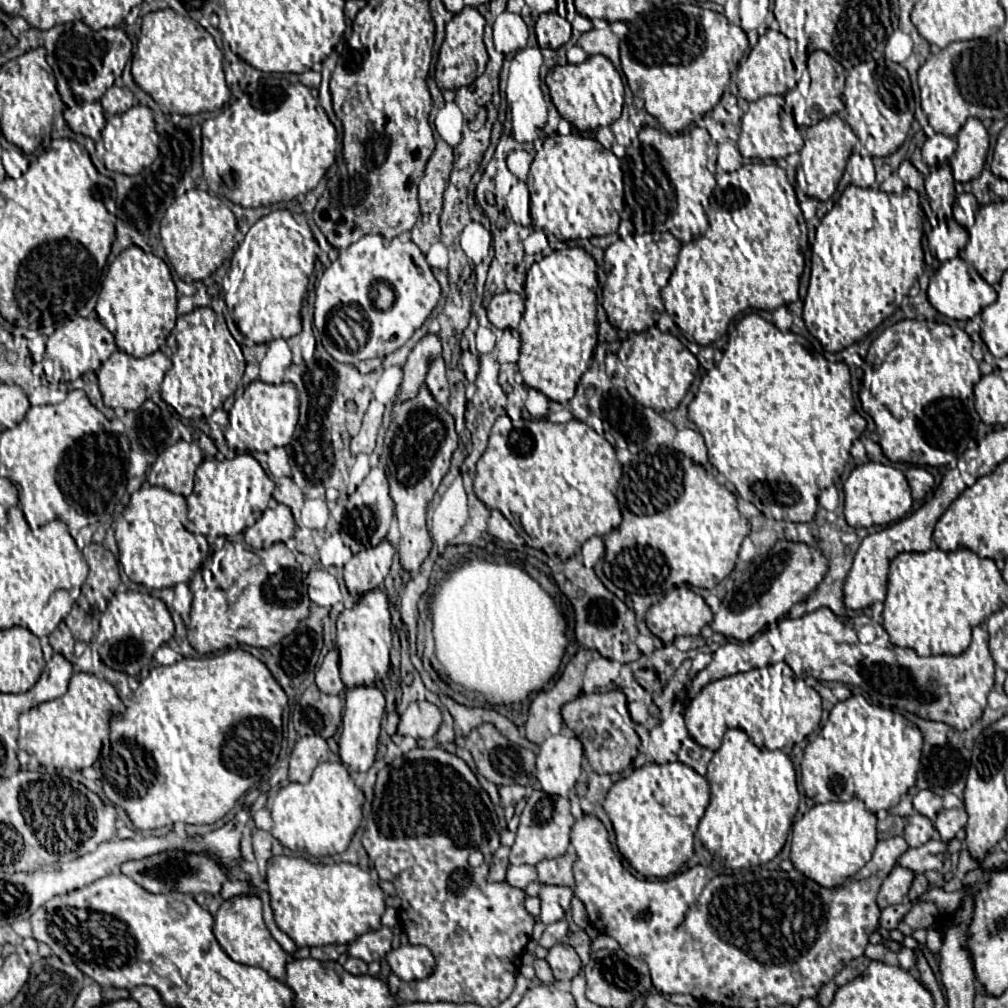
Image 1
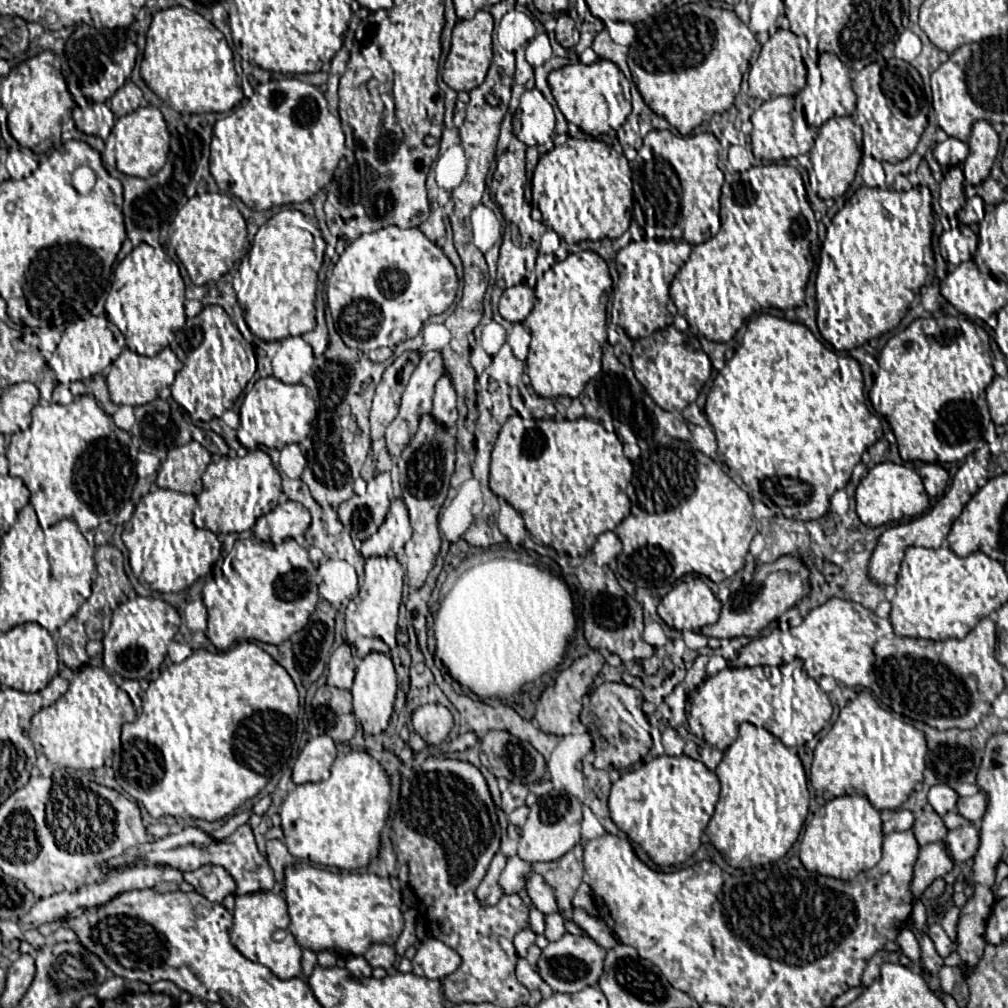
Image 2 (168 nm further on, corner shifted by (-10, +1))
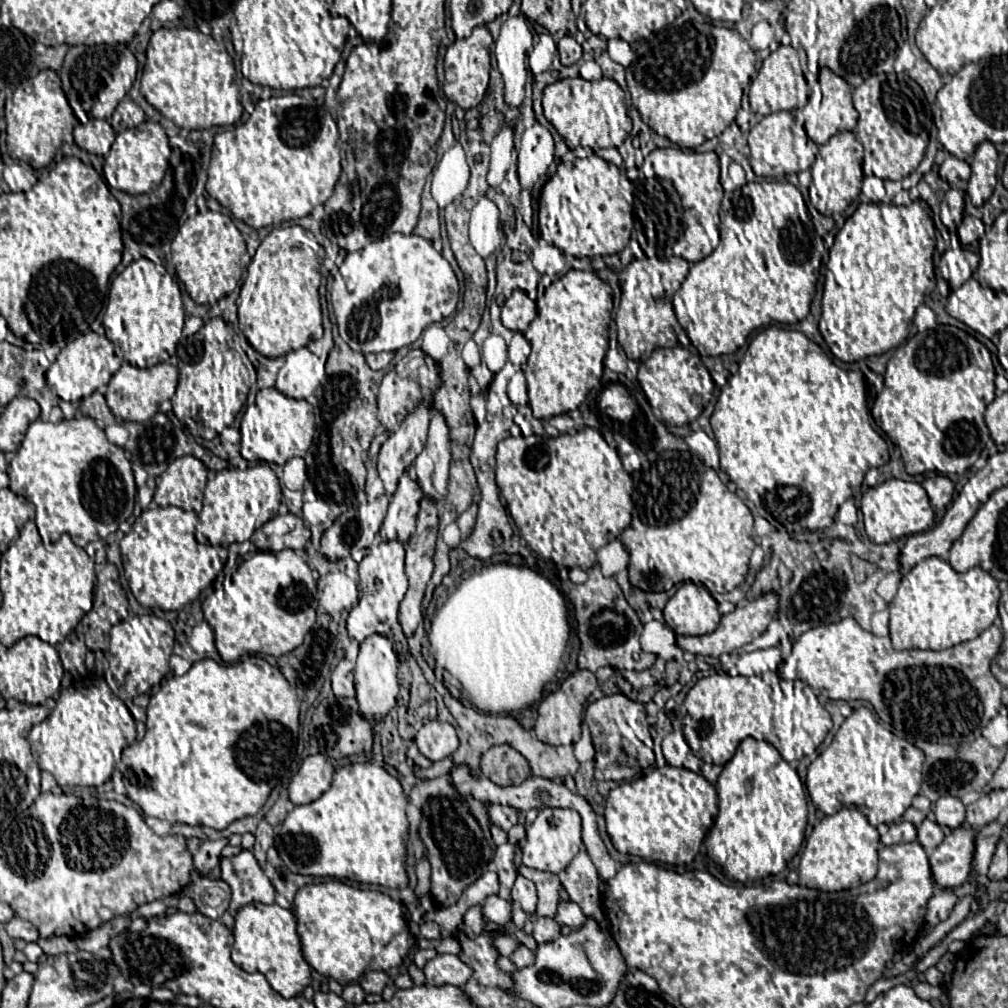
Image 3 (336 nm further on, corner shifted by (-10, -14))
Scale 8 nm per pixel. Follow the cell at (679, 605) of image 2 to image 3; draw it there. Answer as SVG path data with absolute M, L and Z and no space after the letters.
M683 583L663 609L667 625L677 635L707 635L721 621L717 601L703 585Z

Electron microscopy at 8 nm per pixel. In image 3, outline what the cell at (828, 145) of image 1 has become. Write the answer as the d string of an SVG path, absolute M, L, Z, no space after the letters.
M851 131L833 135L825 145L819 147L819 155L811 167L812 183L809 187L810 202L819 213L831 217L833 213L843 213L851 201L861 193L863 181L864 148Z

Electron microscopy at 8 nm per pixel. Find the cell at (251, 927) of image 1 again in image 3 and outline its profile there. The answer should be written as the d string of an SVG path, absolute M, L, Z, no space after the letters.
M249 903L241 907L241 911L235 915L235 927L233 927L233 963L241 969L253 973L261 971L271 987L281 993L283 997L295 997L301 995L307 985L311 985L311 967L303 957L301 951L301 939L297 935L297 919L293 911L279 907L277 903L263 905L263 903Z

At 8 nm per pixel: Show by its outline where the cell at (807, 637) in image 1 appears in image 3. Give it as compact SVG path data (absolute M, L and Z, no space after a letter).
M847 617L839 623L821 625L803 633L793 643L791 654L779 669L778 676L787 680L805 681L813 689L825 691L829 699L865 699L875 707L875 713L895 729L895 733L903 733L907 739L913 737L925 739L929 743L945 743L957 747L963 743L973 743L977 737L981 737L985 725L1001 709L1001 685L989 669L989 663L997 655L1001 641L1001 629L997 625L991 625L979 637L945 651L895 651L889 637L877 637L869 631L863 631L853 617Z

